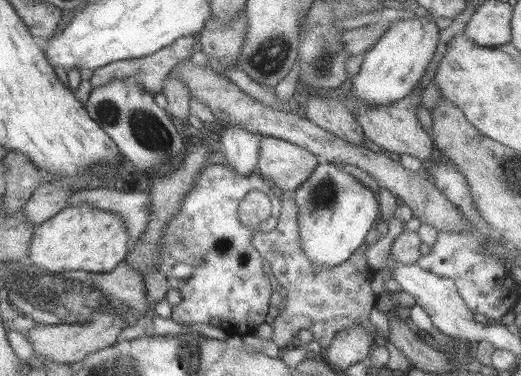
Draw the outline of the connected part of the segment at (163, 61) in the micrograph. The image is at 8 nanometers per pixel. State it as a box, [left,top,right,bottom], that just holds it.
[91,36,198,95]

